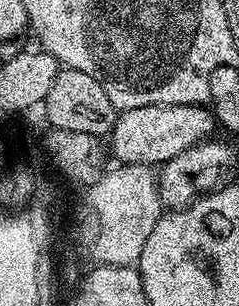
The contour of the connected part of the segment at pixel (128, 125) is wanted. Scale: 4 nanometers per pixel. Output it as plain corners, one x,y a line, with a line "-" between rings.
152,105
126,109
107,135
107,149
112,156
114,153
118,157
116,160
120,164
160,167
192,145
210,140
214,136
213,127
214,114
205,105

